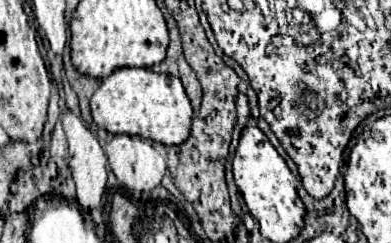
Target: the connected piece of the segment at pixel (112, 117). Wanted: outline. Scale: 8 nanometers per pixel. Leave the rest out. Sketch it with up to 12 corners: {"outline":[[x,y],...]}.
{"outline":[[119,68],[91,96],[93,122],[165,146],[189,138],[177,76]]}

